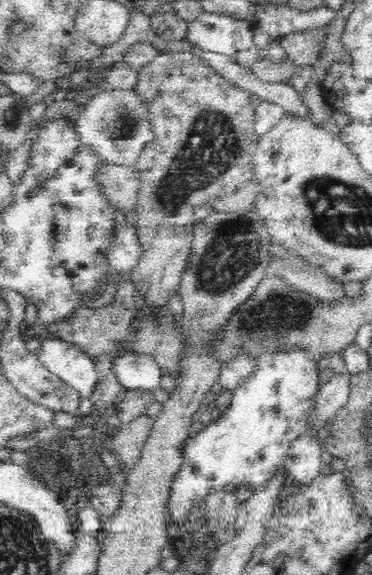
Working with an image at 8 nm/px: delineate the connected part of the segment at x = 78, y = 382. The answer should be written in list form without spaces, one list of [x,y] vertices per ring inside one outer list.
[[[44,336],[36,351],[37,359],[81,398],[89,398],[100,384],[95,357],[64,339]]]

